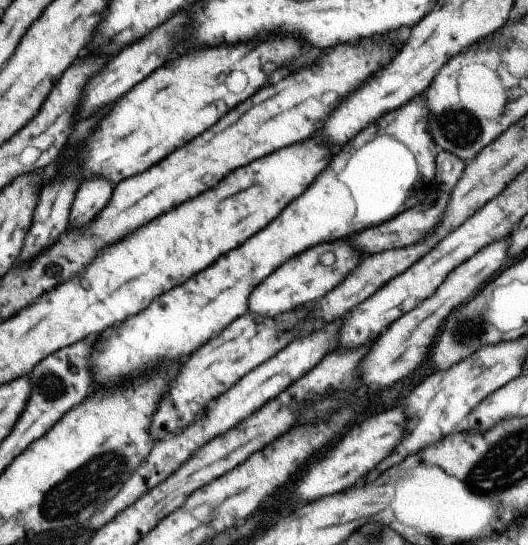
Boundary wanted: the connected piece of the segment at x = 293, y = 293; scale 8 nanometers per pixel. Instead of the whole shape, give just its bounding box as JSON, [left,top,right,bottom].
[248,241,358,317]

